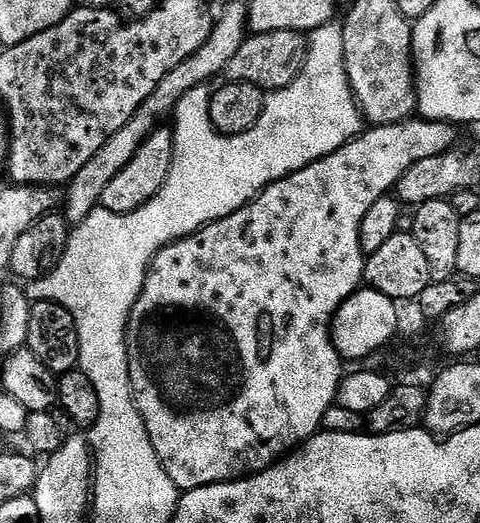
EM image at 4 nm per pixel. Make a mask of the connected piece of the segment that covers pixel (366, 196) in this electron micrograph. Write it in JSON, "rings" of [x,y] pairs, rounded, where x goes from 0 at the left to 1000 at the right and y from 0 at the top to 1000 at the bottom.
{"rings":[[[875,226],[840,229],[833,237],[790,237],[771,243],[706,287],[648,310],[631,325],[604,329],[592,344],[556,354],[521,390],[490,402],[490,409],[450,421],[329,482],[319,503],[310,507],[302,545],[269,602],[260,652],[277,767],[306,815],[315,853],[323,853],[323,868],[331,868],[340,899],[348,899],[356,922],[365,922],[365,929],[379,943],[442,925],[471,925],[477,918],[500,918],[531,902],[546,902],[660,832],[673,792],[702,763],[715,717],[715,690],[694,660],[694,602],[706,593],[710,579],[731,570],[731,562],[754,549],[760,526],[765,491],[748,470],[748,432],[765,402],[773,402],[773,394],[790,386],[790,379],[817,369],[831,340],[840,340],[840,333],[856,325],[865,310],[881,310],[881,302],[906,302],[906,294],[923,294],[946,281],[954,273],[952,252],[954,247],[946,239]]]}

